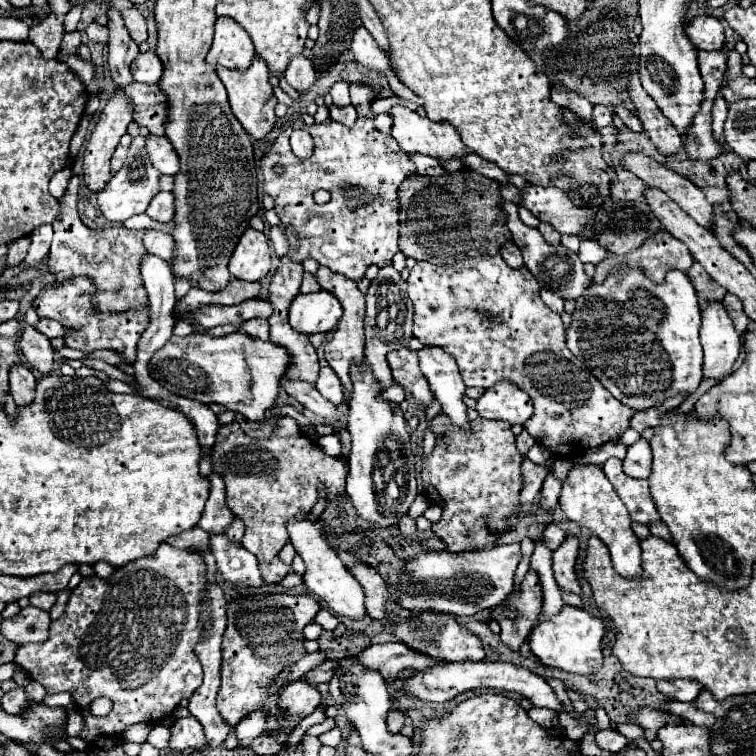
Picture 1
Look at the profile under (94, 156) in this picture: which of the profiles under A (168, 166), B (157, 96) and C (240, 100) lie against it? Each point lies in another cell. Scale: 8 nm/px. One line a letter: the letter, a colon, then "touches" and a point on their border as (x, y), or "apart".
A: apart
B: touches (130, 101)
C: apart

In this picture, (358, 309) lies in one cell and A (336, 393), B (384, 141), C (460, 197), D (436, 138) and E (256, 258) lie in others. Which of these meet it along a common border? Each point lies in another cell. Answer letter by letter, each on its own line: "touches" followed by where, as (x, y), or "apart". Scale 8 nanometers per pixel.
A: touches (338, 377)
B: touches (338, 273)
C: apart
D: apart
E: apart

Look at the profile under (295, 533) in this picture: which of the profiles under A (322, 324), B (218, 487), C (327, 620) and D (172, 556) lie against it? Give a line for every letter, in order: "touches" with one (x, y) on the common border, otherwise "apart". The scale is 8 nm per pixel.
A: apart
B: apart
C: touches (332, 612)
D: apart

